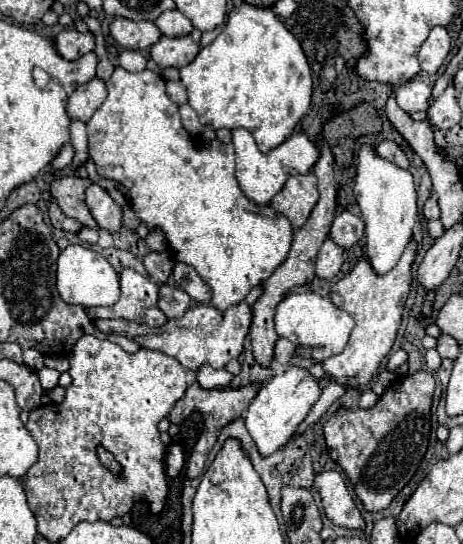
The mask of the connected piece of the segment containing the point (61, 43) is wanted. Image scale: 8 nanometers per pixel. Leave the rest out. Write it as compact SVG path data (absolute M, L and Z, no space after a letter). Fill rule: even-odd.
M62 30L56 36L56 50L66 60L78 60L86 52L94 50L94 36L82 34L78 30Z

